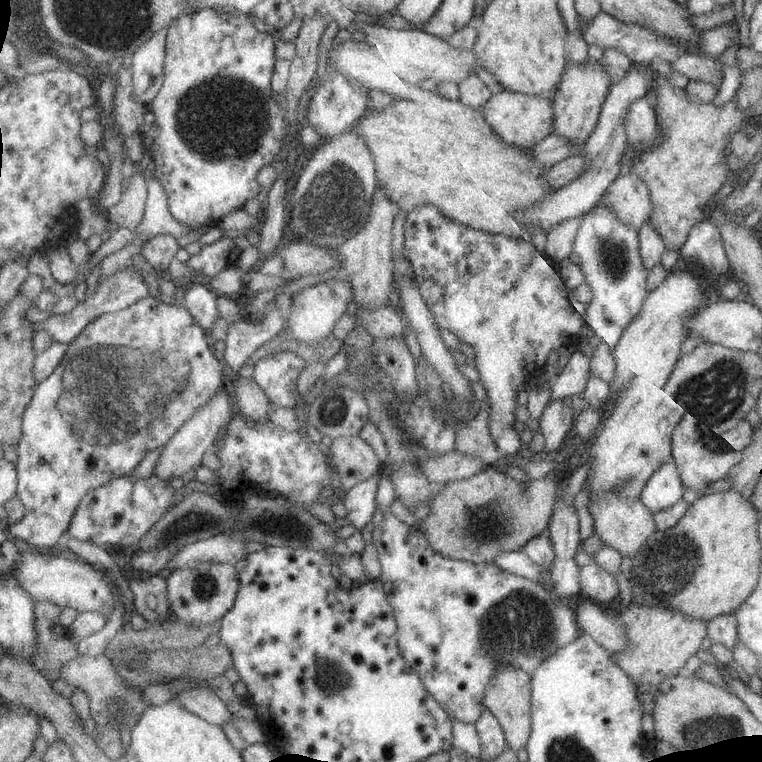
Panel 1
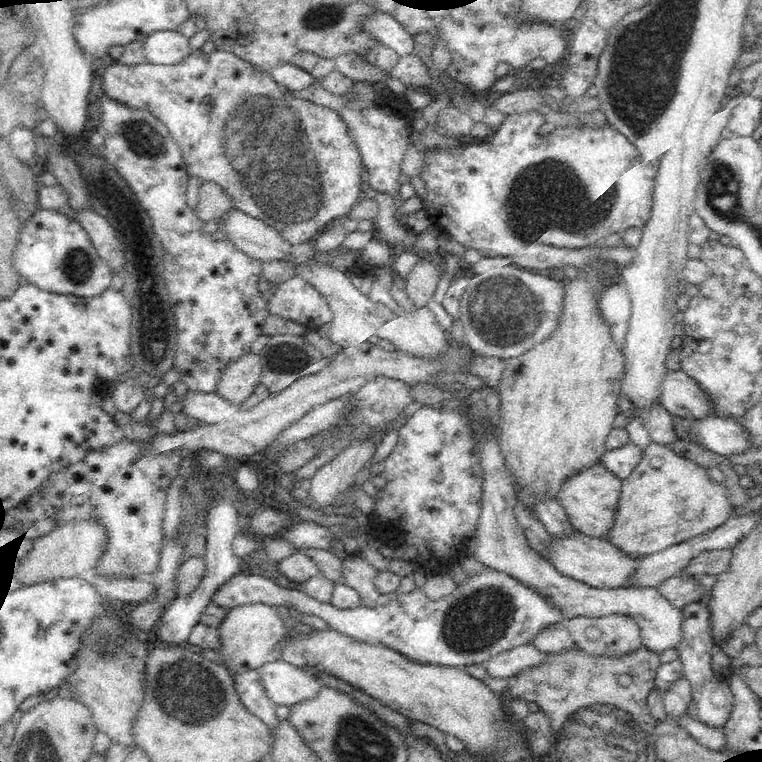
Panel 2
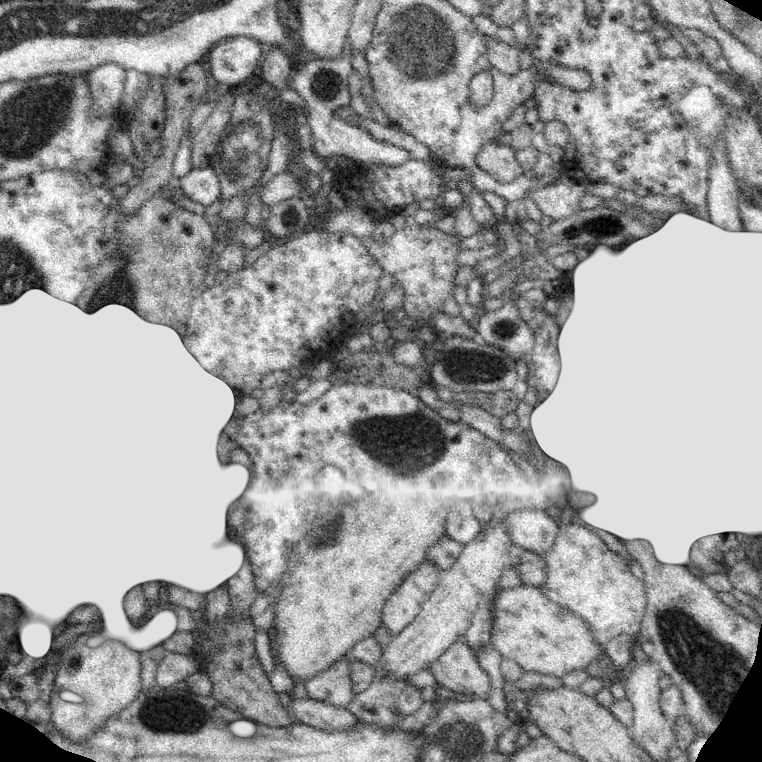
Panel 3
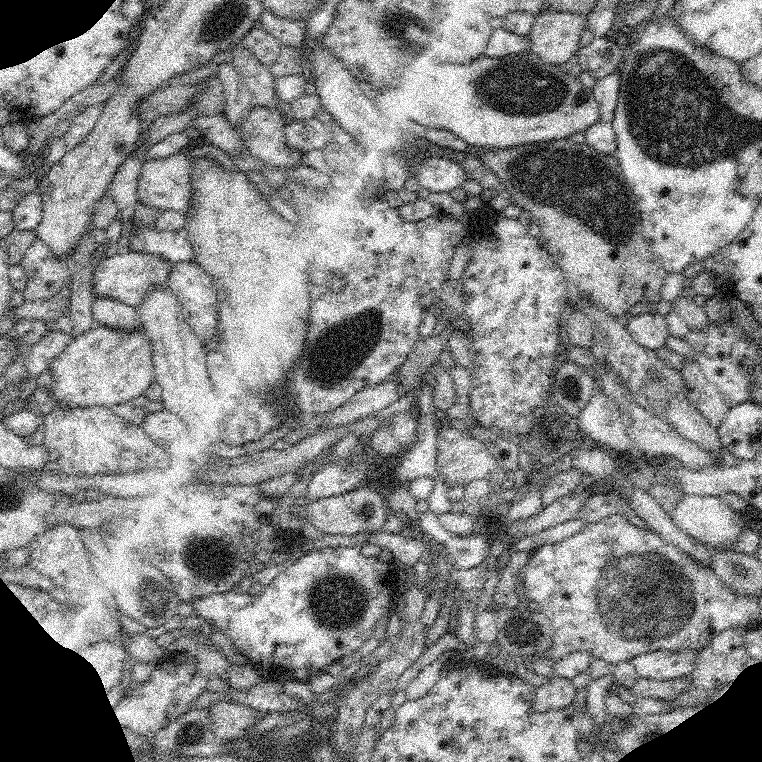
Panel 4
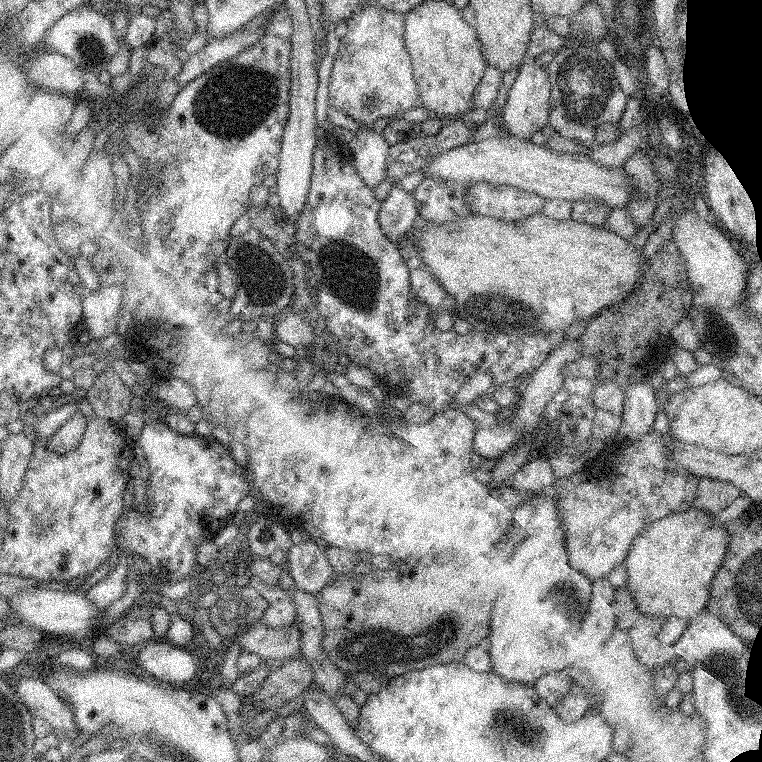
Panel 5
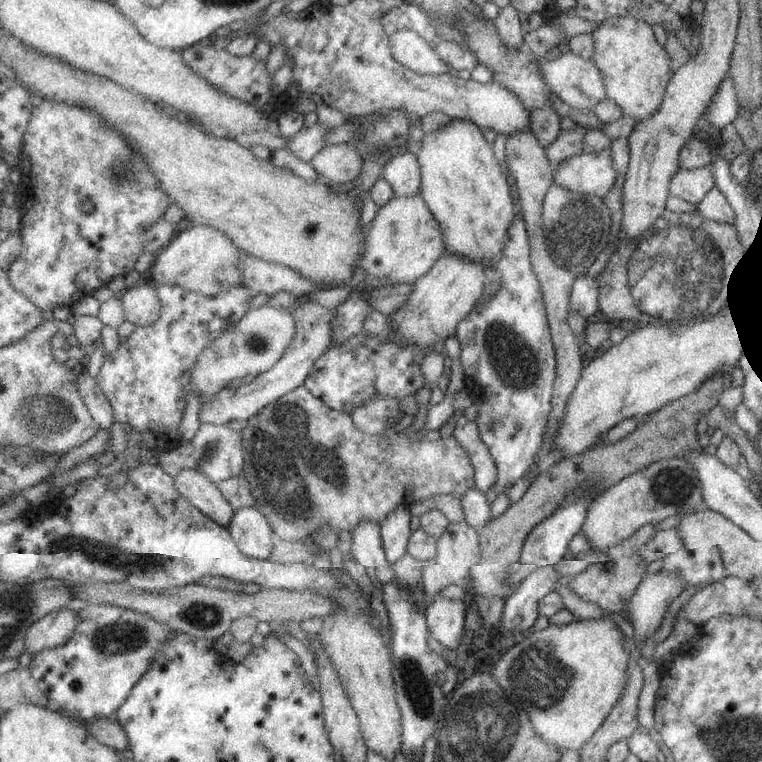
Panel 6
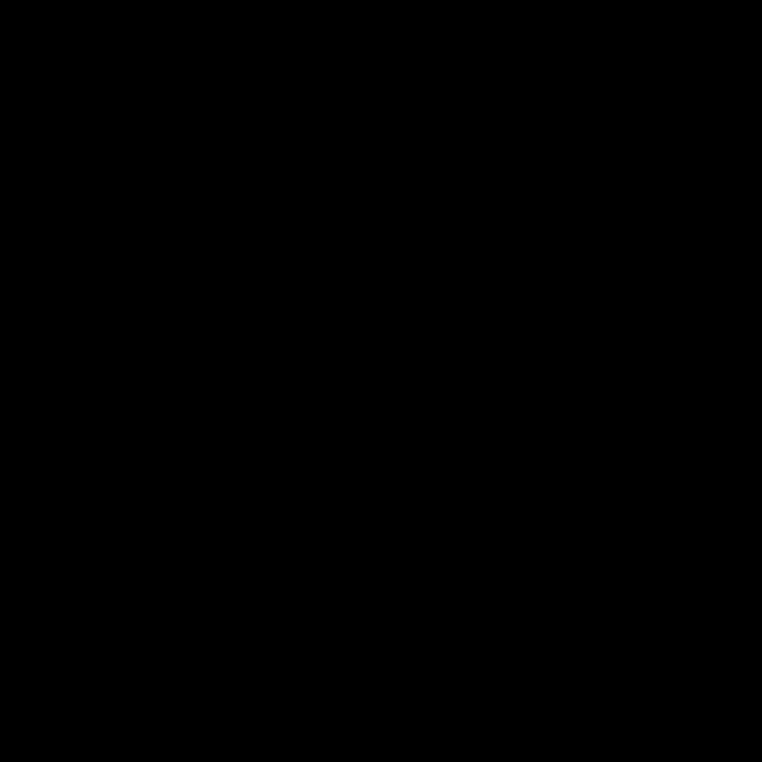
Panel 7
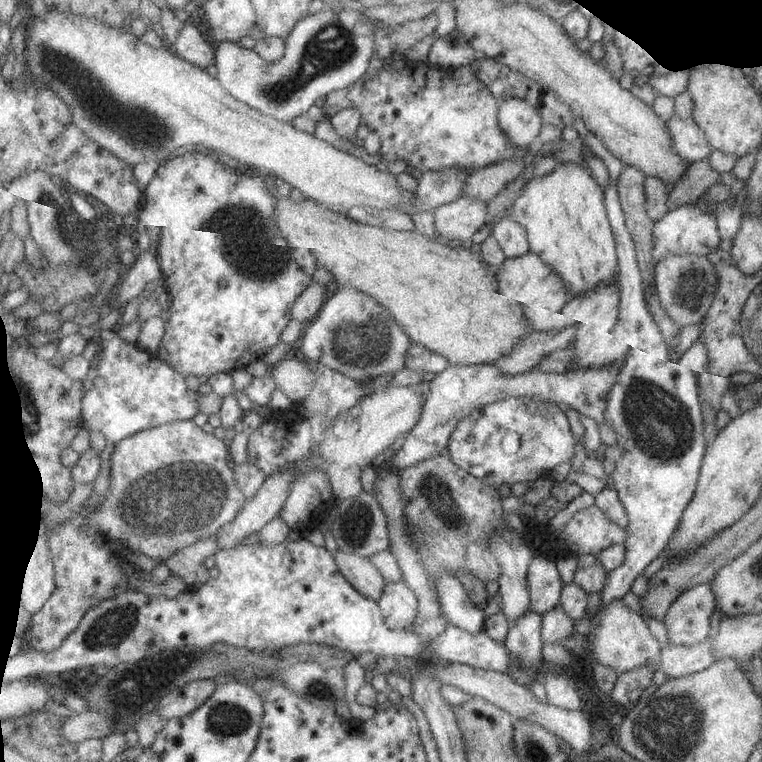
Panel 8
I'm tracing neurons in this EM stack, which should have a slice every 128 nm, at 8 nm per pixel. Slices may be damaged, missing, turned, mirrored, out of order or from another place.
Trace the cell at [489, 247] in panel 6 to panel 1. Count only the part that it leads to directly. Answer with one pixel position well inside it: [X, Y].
[523, 43]

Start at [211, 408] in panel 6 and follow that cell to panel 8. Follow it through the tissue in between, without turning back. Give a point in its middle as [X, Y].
[453, 396]

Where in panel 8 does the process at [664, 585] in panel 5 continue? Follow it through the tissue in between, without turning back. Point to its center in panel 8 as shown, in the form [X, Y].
[695, 730]

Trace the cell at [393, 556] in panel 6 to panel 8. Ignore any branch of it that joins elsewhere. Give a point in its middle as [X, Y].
[546, 587]

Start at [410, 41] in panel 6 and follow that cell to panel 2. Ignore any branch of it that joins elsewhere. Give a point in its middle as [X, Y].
[725, 438]

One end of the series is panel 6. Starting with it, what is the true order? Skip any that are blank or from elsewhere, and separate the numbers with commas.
6, 8, 2, 1, 4, 3, 5

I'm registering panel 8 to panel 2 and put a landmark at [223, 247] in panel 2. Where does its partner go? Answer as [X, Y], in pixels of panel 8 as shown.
[238, 573]

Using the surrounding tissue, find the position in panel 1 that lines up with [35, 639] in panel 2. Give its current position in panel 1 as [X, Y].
[583, 717]

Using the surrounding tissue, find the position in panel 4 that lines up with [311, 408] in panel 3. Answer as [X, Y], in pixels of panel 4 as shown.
[405, 304]

